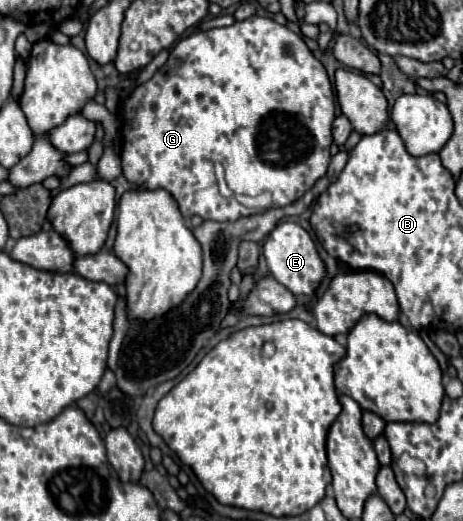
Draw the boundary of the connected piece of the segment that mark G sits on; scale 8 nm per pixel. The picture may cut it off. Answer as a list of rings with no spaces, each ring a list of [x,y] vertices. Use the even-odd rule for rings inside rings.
[[[249,17],[249,19],[245,19],[245,21],[235,21],[233,25],[229,25],[229,27],[221,27],[221,29],[209,29],[209,31],[199,31],[199,33],[193,33],[191,37],[185,37],[185,39],[181,39],[175,47],[173,47],[173,51],[169,53],[169,59],[167,59],[167,63],[147,81],[147,83],[143,83],[143,85],[139,85],[125,101],[121,101],[121,105],[119,105],[119,115],[121,115],[121,119],[123,119],[123,151],[121,151],[121,161],[123,161],[123,175],[131,181],[131,183],[135,183],[137,187],[145,187],[145,189],[167,189],[175,199],[177,199],[177,203],[179,203],[179,207],[181,207],[181,213],[183,213],[183,217],[185,219],[191,219],[193,215],[199,215],[201,219],[213,219],[213,221],[237,221],[239,217],[249,217],[249,215],[255,215],[257,212],[263,212],[267,209],[271,209],[273,207],[285,207],[285,205],[289,205],[289,203],[293,203],[295,199],[299,199],[303,193],[307,193],[313,185],[315,185],[315,181],[319,179],[319,177],[323,177],[325,173],[327,173],[327,167],[329,167],[329,161],[331,161],[331,143],[333,143],[333,137],[331,137],[331,123],[333,123],[333,119],[335,119],[335,97],[333,97],[333,89],[331,89],[331,81],[329,81],[329,77],[327,77],[327,71],[325,71],[325,67],[321,65],[321,61],[319,59],[315,59],[313,57],[313,53],[309,51],[309,47],[305,45],[305,41],[297,35],[297,33],[293,33],[291,29],[287,29],[285,25],[279,25],[279,23],[275,23],[273,19],[269,19],[269,17]],[[285,45],[291,45],[293,47],[293,55],[285,55]],[[215,161],[217,163],[221,163],[223,165],[223,175],[225,175],[225,183],[227,183],[227,187],[231,189],[231,195],[229,197],[223,197],[221,193],[219,193],[219,189],[217,189],[217,175],[215,175]],[[259,193],[267,193],[269,195],[269,199],[271,199],[271,207],[267,207],[267,209],[263,209],[263,207],[247,207],[247,205],[241,205],[237,199],[235,199],[235,195],[259,195]]]

